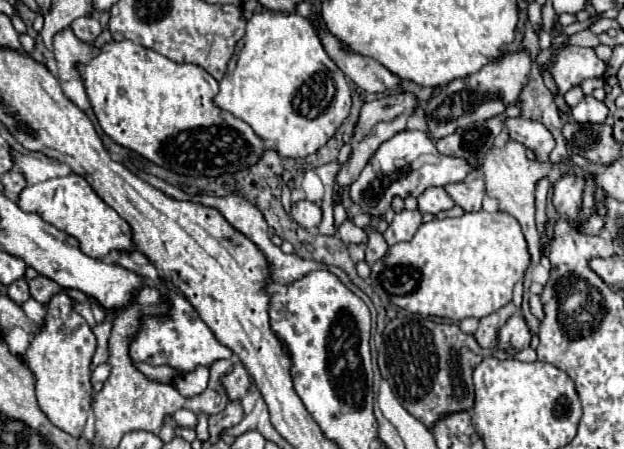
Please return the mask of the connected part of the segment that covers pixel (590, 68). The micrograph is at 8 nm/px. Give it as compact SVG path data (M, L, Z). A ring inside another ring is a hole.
M569 45L559 51L551 73L559 93L567 93L571 87L581 85L581 81L589 77L601 79L605 75L605 63L595 55L593 49Z

